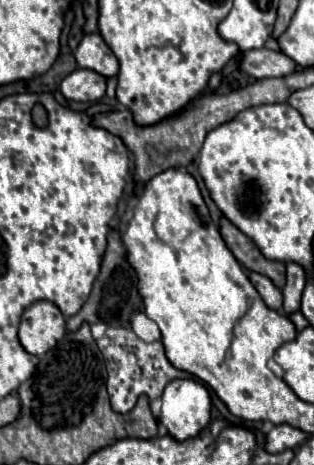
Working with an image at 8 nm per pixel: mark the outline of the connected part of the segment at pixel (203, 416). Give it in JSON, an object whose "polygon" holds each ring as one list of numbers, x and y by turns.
{"polygon":[[193,378,171,380,163,392,161,422,177,440,195,438,211,422,211,394]]}

